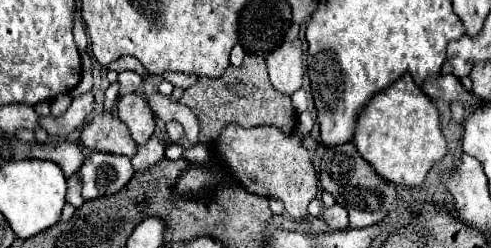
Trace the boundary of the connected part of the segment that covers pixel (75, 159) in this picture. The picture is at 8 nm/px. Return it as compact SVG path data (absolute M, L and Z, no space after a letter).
M62 141L62 143L50 143L50 145L34 145L32 157L36 159L50 159L56 165L62 167L64 175L70 177L82 167L82 161L86 161L82 149L74 141Z

